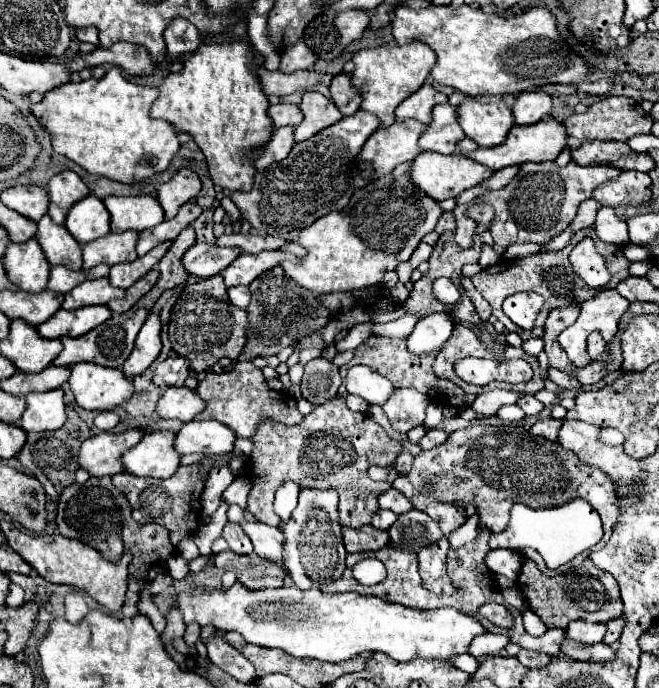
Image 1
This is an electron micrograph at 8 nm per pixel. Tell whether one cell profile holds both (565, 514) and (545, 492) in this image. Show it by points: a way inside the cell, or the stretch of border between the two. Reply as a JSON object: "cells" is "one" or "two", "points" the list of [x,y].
{"cells":"two","points":[[505,529],[509,525],[510,511],[515,504],[524,504],[536,510],[565,505],[574,499],[580,498],[592,505],[600,517]]}

